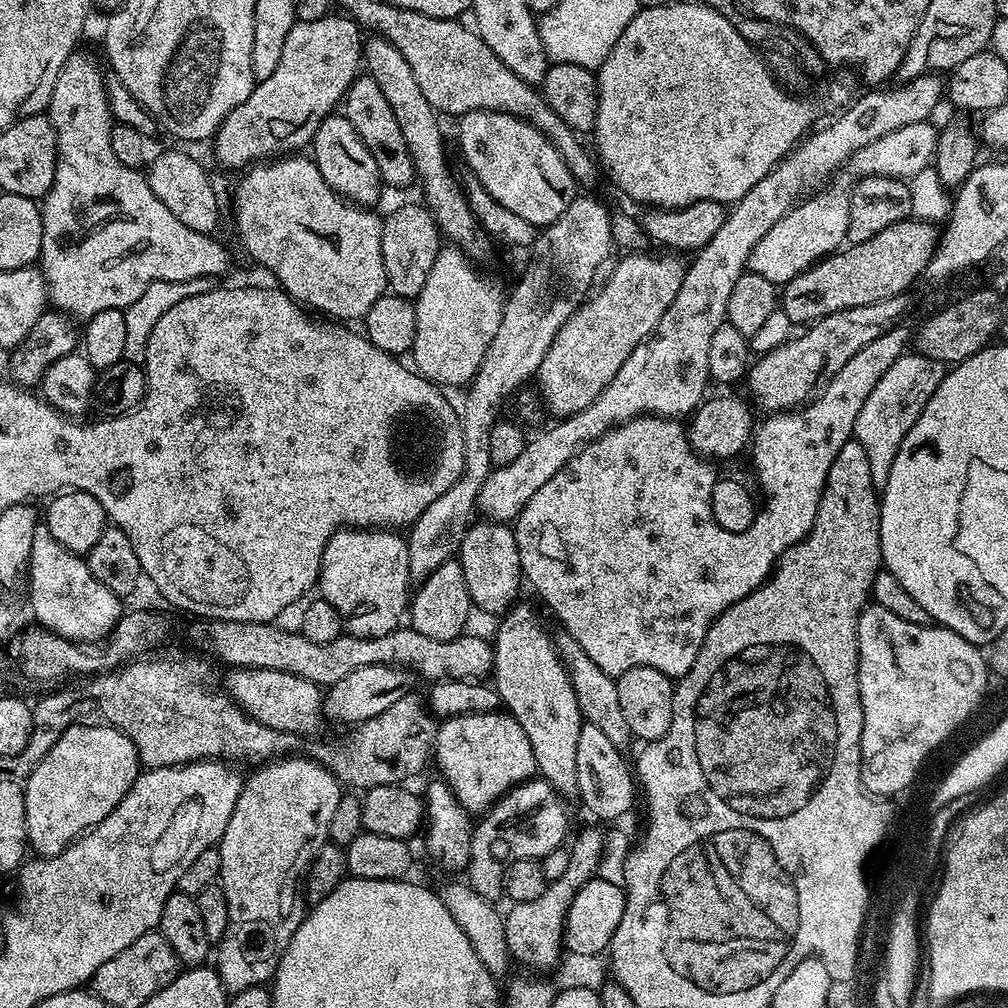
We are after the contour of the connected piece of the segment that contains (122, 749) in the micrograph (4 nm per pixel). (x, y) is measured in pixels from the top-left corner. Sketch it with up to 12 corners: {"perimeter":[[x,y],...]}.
{"perimeter":[[74,722],[23,781],[27,847],[57,856],[142,771],[134,742]]}

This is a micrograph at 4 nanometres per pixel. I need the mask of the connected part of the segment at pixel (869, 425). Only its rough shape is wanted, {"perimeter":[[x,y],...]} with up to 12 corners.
{"perimeter":[[905,354],[878,378],[854,438],[872,487],[944,381],[945,365]]}

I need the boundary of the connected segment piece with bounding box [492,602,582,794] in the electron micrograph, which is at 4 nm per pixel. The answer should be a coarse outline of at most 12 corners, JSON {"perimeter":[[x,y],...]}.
{"perimeter":[[503,613],[492,672],[537,773],[578,786],[582,717],[549,633]]}

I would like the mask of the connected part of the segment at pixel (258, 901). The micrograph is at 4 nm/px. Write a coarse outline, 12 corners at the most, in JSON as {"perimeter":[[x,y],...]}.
{"perimeter":[[278,758],[219,842],[225,993],[267,985],[342,785]]}

